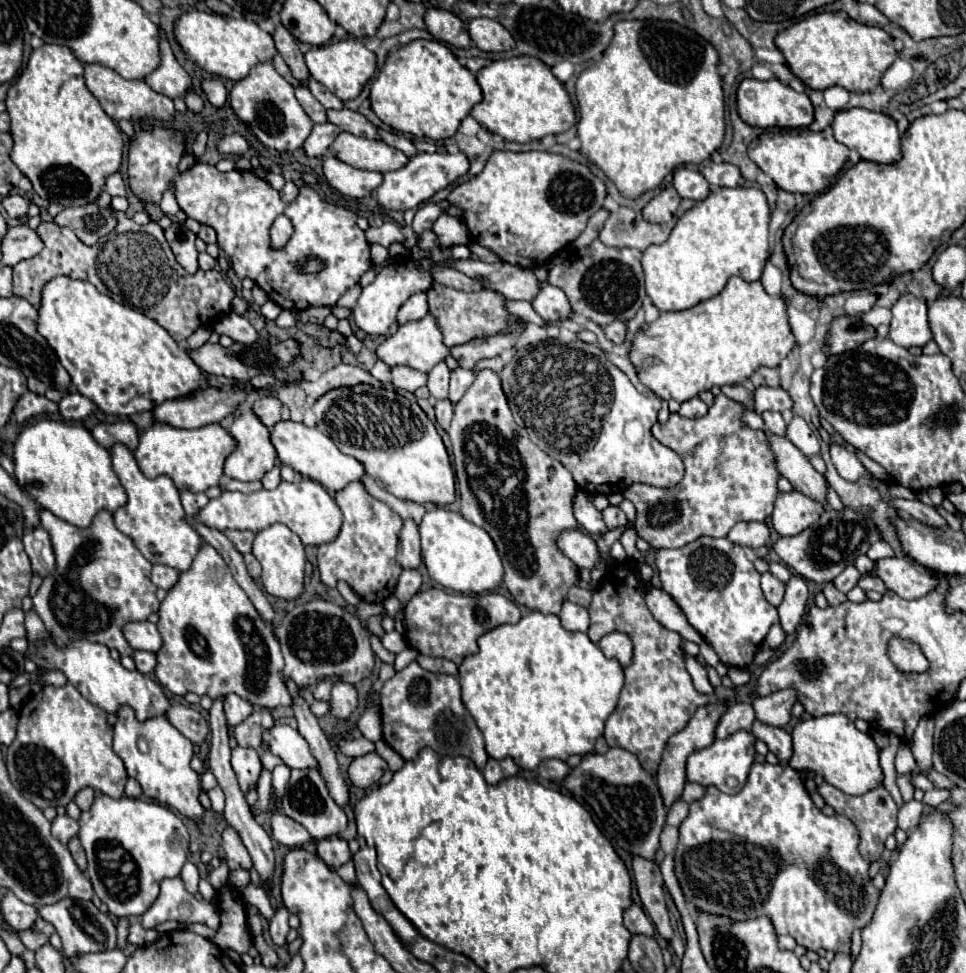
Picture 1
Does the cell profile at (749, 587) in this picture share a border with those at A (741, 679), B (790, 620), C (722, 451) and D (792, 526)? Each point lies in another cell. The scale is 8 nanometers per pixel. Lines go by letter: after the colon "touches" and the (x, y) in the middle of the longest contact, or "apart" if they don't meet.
A: touches (739, 667)
B: touches (777, 614)
C: touches (692, 541)
D: apart

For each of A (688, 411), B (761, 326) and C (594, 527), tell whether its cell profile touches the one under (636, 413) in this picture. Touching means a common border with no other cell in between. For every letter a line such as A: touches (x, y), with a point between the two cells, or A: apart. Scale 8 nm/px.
A: apart
B: touches (655, 394)
C: touches (584, 491)

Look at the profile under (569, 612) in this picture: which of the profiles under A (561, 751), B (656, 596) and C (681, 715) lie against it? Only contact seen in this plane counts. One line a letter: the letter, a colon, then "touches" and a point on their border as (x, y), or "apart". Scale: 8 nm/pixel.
A: touches (569, 629)
B: apart
C: touches (589, 620)

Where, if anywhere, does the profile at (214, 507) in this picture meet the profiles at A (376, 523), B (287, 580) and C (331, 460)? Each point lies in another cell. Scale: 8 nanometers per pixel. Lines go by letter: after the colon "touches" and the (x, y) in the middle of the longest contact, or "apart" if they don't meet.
A: touches (340, 526)
B: touches (288, 527)
C: touches (318, 481)

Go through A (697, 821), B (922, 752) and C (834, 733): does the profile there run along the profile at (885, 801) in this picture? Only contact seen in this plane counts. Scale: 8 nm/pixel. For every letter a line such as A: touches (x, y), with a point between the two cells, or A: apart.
A: touches (859, 835)
B: apart
C: touches (847, 793)

